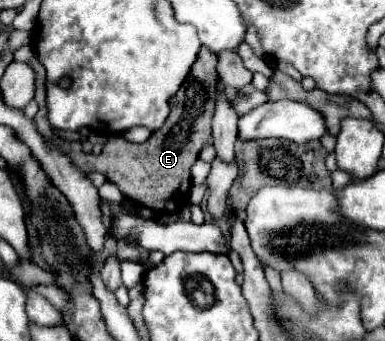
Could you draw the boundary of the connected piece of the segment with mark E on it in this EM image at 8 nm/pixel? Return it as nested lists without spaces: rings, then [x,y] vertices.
[[[200,47],[198,57],[196,57],[186,81],[180,85],[178,93],[172,97],[172,111],[170,111],[166,123],[158,131],[154,131],[148,141],[130,143],[124,137],[110,137],[100,155],[84,153],[80,149],[78,141],[62,141],[62,139],[50,137],[50,123],[46,117],[48,109],[46,109],[46,95],[44,95],[46,71],[38,63],[38,59],[28,59],[26,63],[36,73],[34,99],[40,107],[40,111],[34,115],[34,125],[36,125],[38,133],[46,141],[50,141],[54,147],[64,151],[78,169],[82,169],[86,173],[98,171],[98,173],[106,175],[108,181],[118,185],[118,189],[122,191],[122,195],[126,199],[130,199],[138,205],[144,205],[148,209],[154,209],[154,211],[172,213],[188,201],[188,191],[192,187],[190,169],[192,169],[194,161],[198,159],[198,151],[202,149],[202,145],[212,143],[210,123],[214,117],[214,101],[216,101],[216,55],[214,53],[210,53],[206,47]]]

